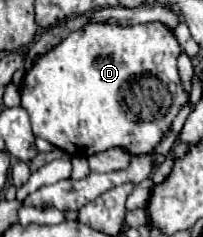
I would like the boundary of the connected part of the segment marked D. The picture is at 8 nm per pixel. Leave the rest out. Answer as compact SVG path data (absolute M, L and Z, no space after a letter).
M161 22L139 26L87 24L81 30L71 32L45 56L39 56L39 60L23 78L21 106L31 116L33 132L53 146L69 152L71 156L87 158L91 154L107 150L109 146L121 146L129 154L145 154L149 150L155 150L155 146L171 126L171 120L187 102L177 74L179 54L181 46L177 38Z

